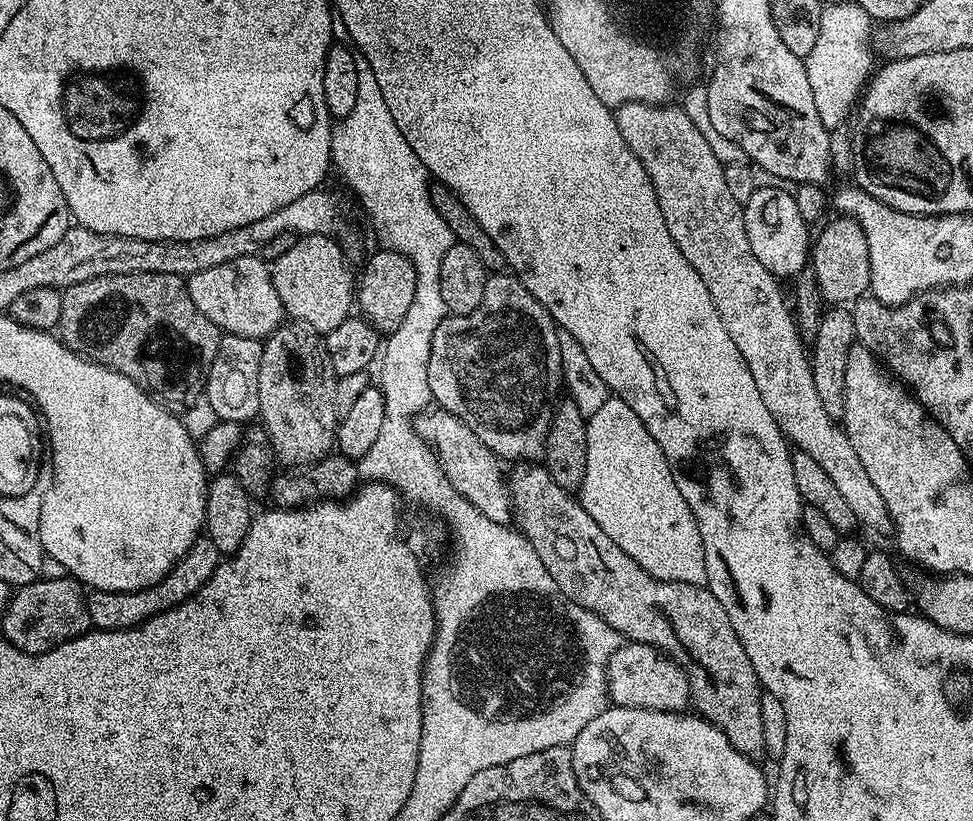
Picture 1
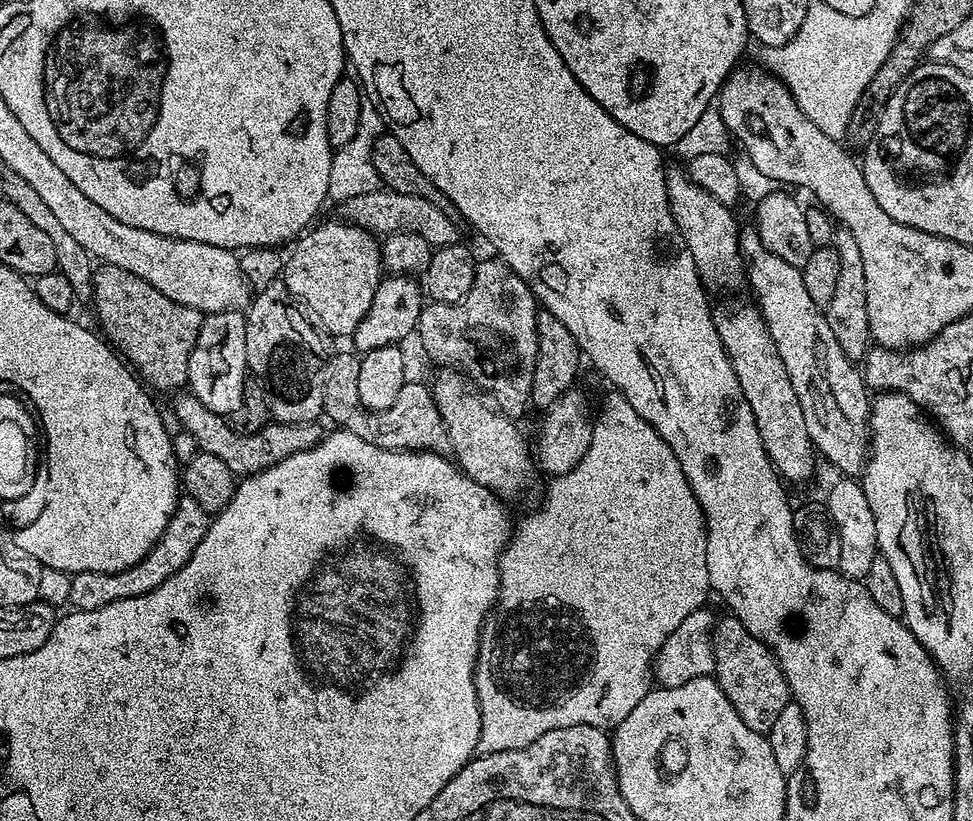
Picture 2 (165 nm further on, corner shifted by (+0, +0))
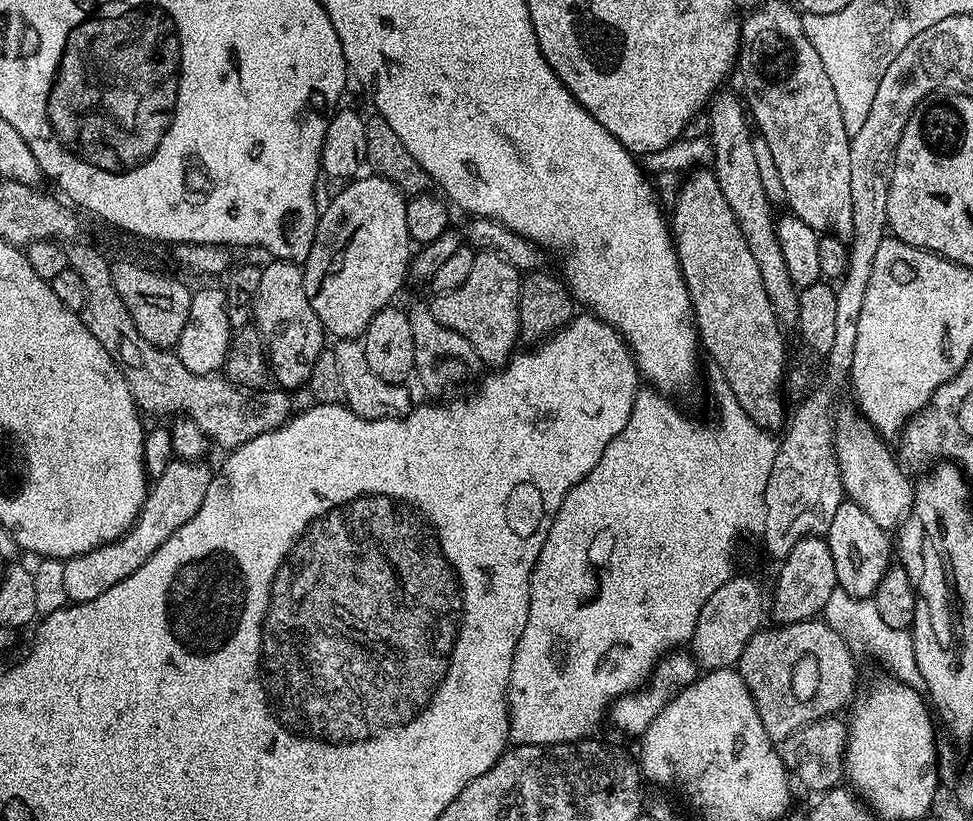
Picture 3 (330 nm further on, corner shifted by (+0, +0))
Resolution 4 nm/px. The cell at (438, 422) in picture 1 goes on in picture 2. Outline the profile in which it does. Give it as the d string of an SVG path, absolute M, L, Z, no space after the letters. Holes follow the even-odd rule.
M406 382L398 393L398 399L386 410L381 412L361 411L359 416L352 419L351 431L359 434L363 440L370 442L379 448L394 450L395 452L440 452L448 443L448 431L442 420L442 414L438 414L438 406L434 402L429 385L412 384Z

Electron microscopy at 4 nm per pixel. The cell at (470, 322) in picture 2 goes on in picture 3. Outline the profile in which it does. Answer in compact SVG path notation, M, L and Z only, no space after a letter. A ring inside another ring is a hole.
M477 252L474 267L466 282L458 286L458 290L441 292L431 297L434 318L438 318L442 326L458 330L458 334L462 334L462 338L466 338L470 346L474 346L481 365L503 366L517 351L520 340L518 290L521 279L519 270L510 266L510 262L502 262L498 254Z

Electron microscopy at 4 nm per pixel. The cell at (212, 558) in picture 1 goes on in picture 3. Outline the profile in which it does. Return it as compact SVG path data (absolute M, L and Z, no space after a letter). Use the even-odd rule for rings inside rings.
M173 459L161 476L151 481L144 505L126 532L109 544L63 561L63 585L67 599L81 604L99 598L105 590L110 590L110 586L118 586L122 578L130 578L130 574L134 574L134 570L138 570L138 566L142 566L142 562L146 562L150 554L154 554L154 550L158 550L158 546L174 534L174 530L186 526L186 522L198 514L214 475L213 469L208 469L206 465L195 460Z

